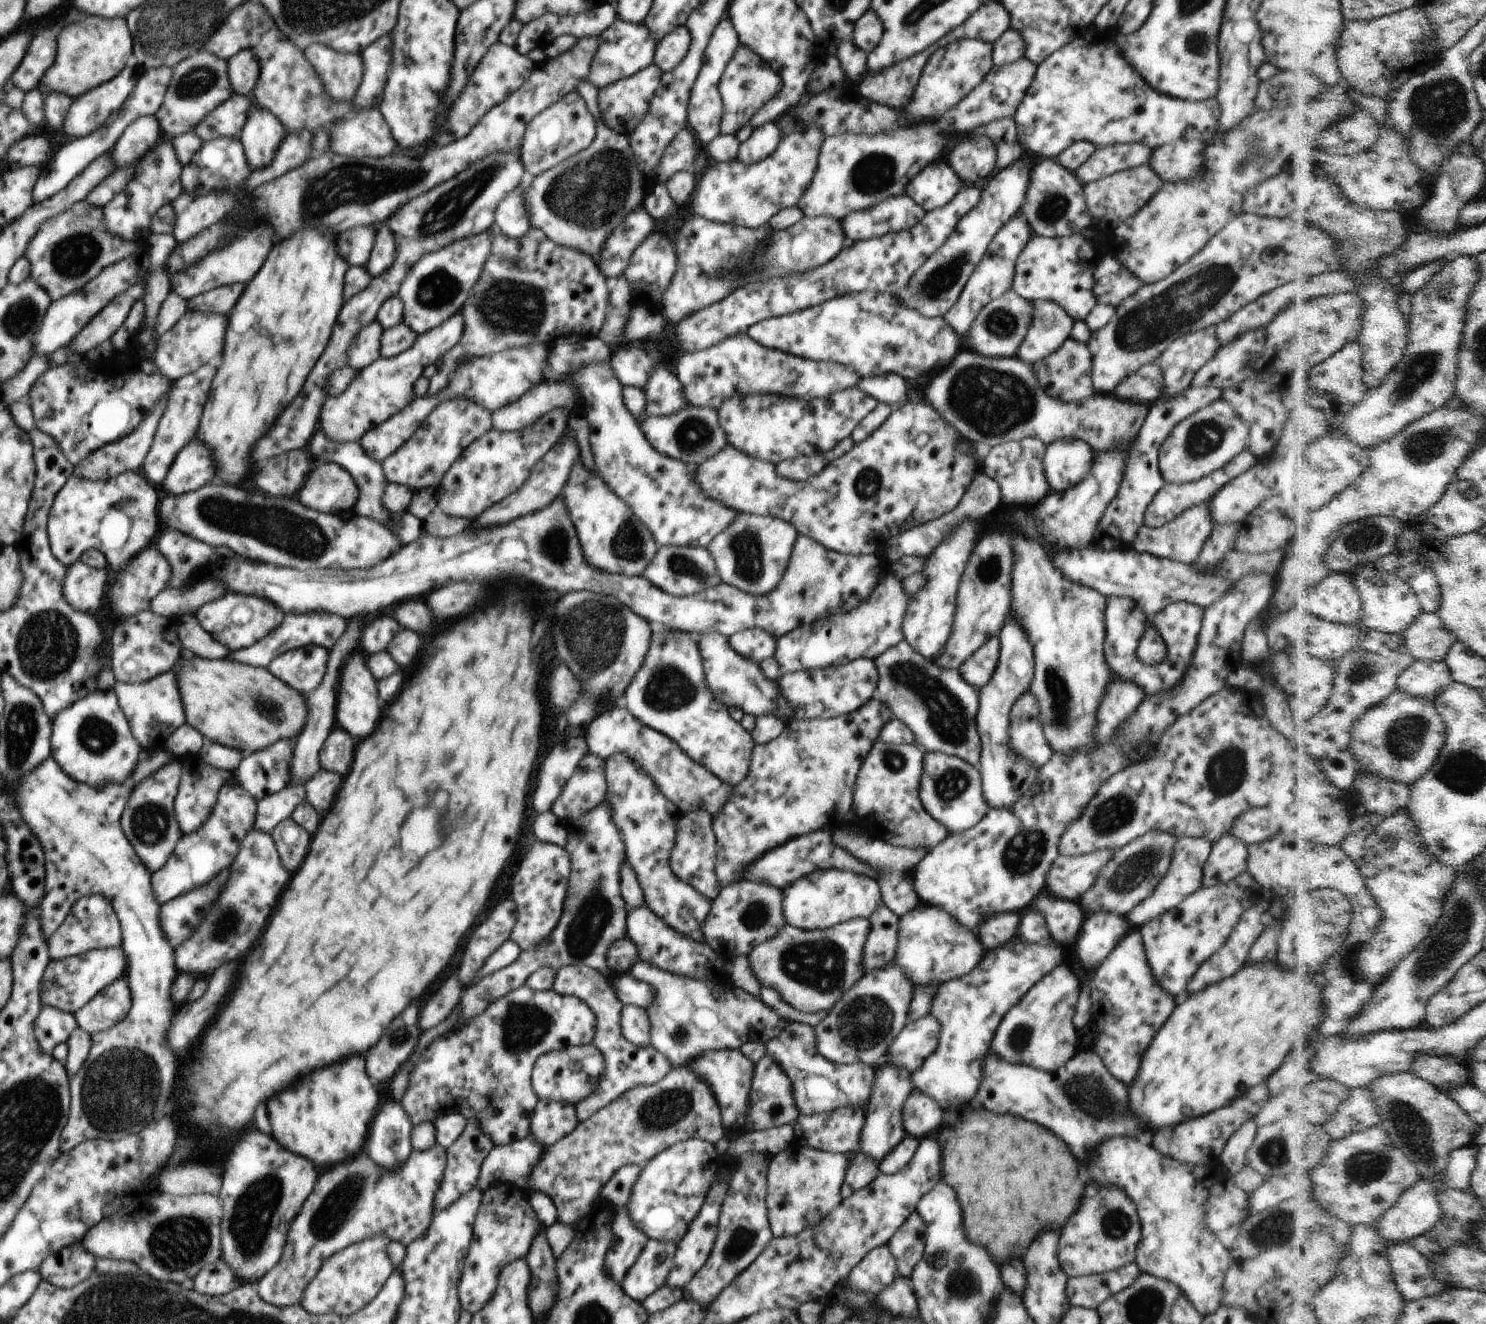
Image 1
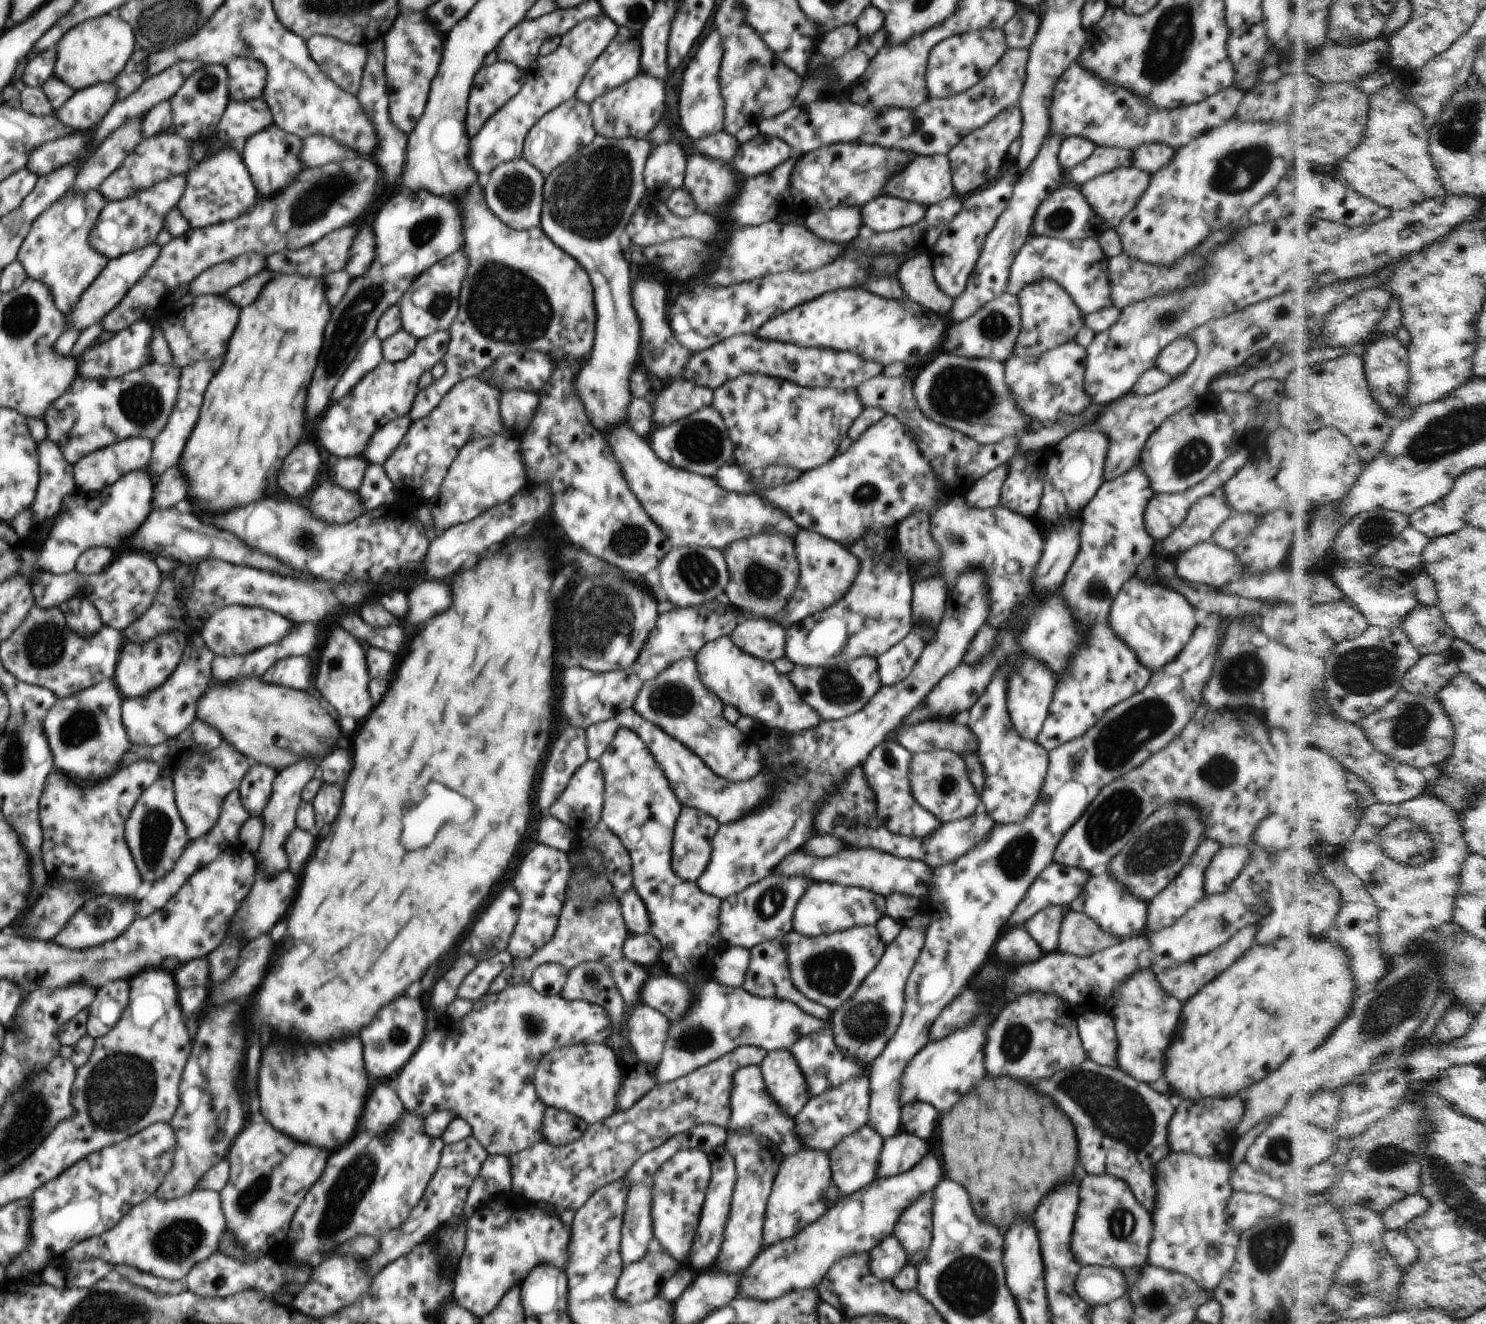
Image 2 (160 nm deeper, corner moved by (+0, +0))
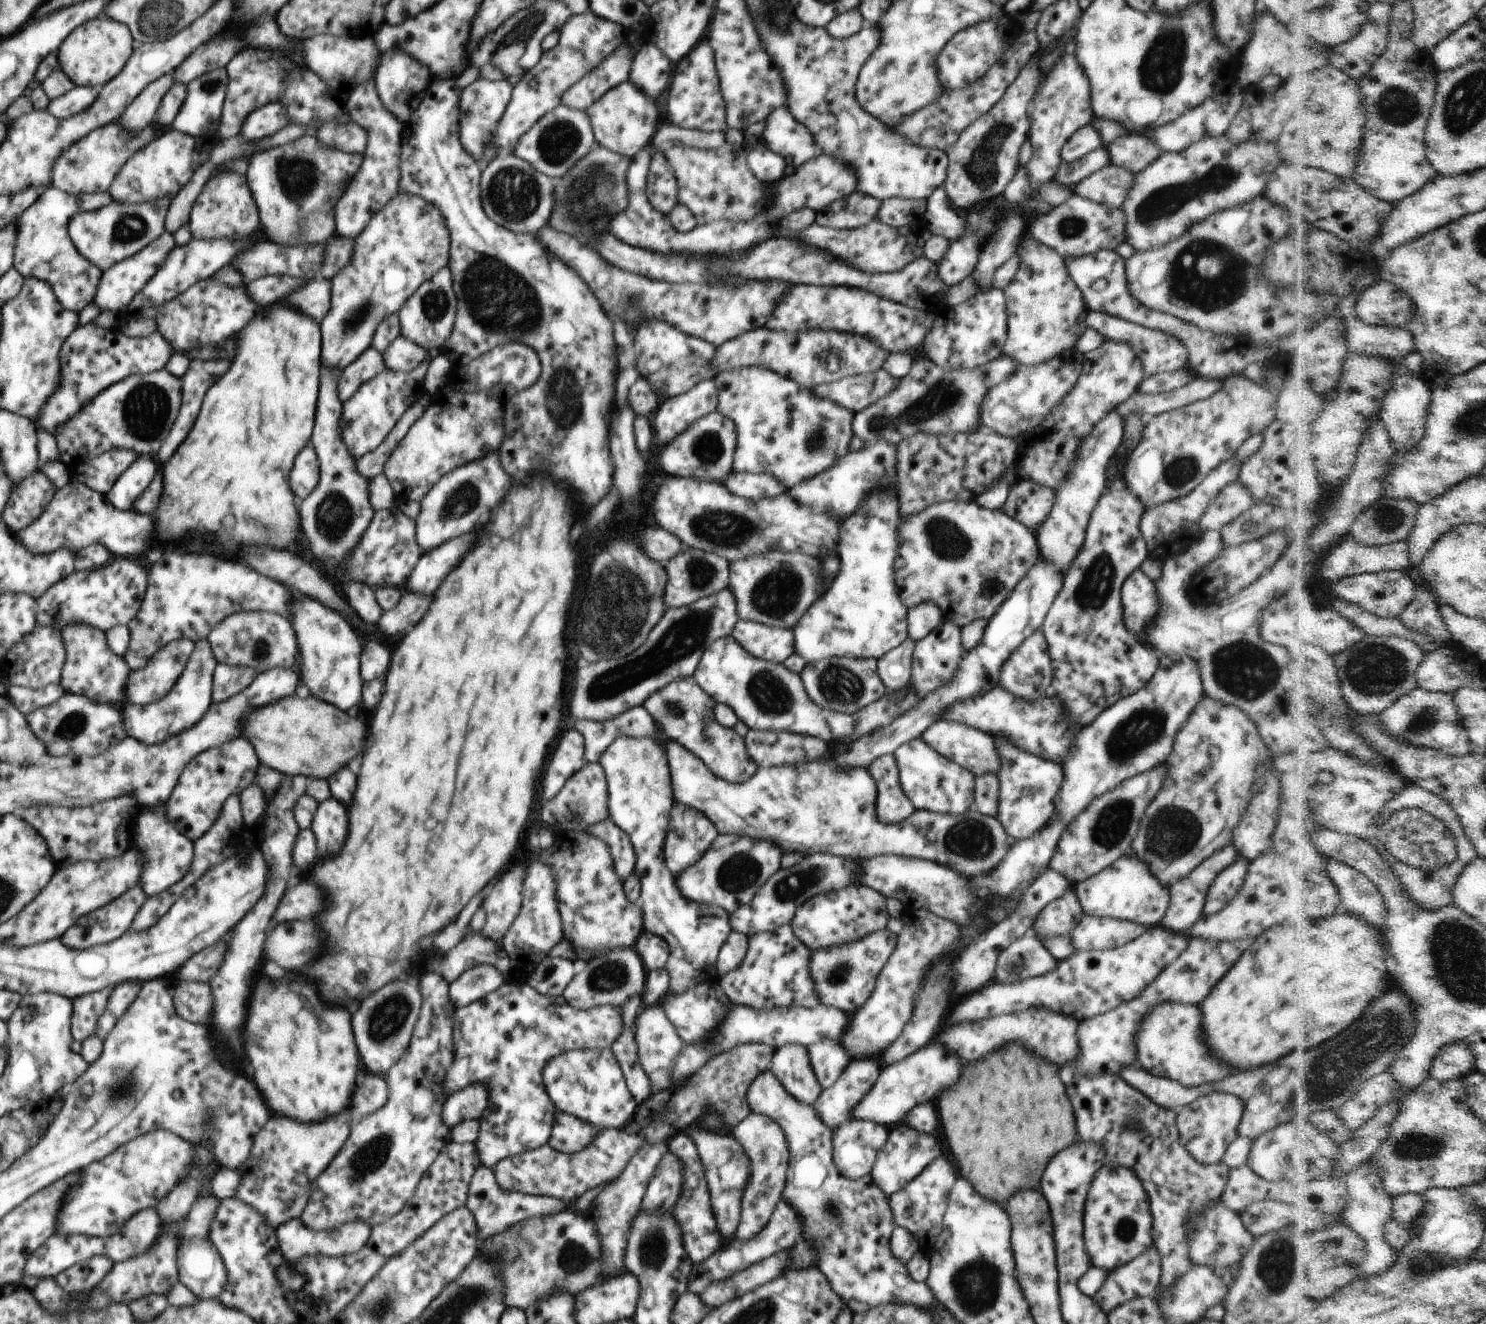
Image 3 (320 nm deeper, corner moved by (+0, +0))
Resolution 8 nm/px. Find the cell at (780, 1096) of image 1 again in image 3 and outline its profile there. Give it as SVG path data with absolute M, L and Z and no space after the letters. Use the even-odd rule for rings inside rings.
M788 1043L777 1048L769 1069L800 1102L813 1105L824 1090L813 1071L806 1045Z

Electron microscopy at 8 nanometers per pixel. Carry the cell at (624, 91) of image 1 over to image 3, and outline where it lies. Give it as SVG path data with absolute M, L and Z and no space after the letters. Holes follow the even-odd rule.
M628 81L603 94L588 107L586 113L593 128L596 146L602 146L622 156L633 157L640 149L650 146L657 131L658 112L654 101L650 101Z

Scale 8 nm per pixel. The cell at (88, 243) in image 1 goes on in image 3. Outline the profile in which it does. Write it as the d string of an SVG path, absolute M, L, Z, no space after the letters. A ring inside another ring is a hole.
M50 186L17 218L13 267L24 277L48 281L63 307L76 313L93 302L102 271L84 258L68 234L69 220L77 212L95 211L113 201L109 191L81 194L78 197Z

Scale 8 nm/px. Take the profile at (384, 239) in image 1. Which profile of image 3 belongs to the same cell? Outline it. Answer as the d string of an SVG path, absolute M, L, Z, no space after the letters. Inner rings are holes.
M334 234L325 242L319 276L331 279L353 257L353 240Z

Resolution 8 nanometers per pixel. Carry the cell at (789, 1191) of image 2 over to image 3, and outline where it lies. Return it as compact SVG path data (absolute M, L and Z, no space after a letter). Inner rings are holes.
M784 1199L778 1201L778 1206L774 1209L774 1216L770 1218L768 1224L762 1232L756 1234L754 1238L748 1240L734 1240L727 1242L720 1250L717 1250L704 1262L693 1265L693 1270L689 1274L687 1290L695 1295L701 1295L712 1283L721 1283L724 1279L730 1278L746 1270L749 1266L776 1254L778 1251L792 1249L800 1242L802 1230L801 1221L795 1210Z

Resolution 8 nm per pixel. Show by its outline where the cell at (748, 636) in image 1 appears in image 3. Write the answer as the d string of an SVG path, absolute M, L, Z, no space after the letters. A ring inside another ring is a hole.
M739 619L731 635L746 652L768 662L783 664L795 652L792 629Z

